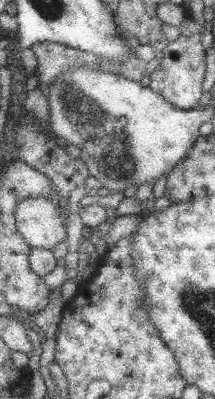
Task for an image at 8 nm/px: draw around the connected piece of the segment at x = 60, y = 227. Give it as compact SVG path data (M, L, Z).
M48 196L38 198L26 198L18 202L17 227L18 231L25 236L26 242L30 243L31 248L54 250L56 245L67 240L66 215L62 213L62 204L55 203Z

